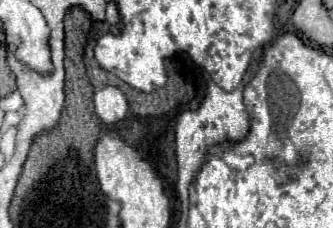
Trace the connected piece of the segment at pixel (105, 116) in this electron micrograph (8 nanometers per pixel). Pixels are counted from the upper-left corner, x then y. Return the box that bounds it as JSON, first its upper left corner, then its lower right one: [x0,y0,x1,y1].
[94,86,128,124]

